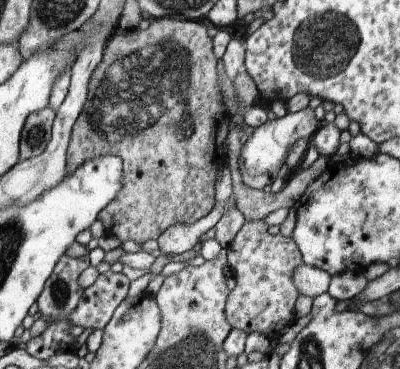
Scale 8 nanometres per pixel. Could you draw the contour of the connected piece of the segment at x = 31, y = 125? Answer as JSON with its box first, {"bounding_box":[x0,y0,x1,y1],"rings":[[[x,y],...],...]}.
{"bounding_box":[21,106,56,160],"rings":[[[47,106],[29,117],[22,131],[21,160],[30,160],[45,152],[47,144],[51,141],[56,114],[51,106]]]}

